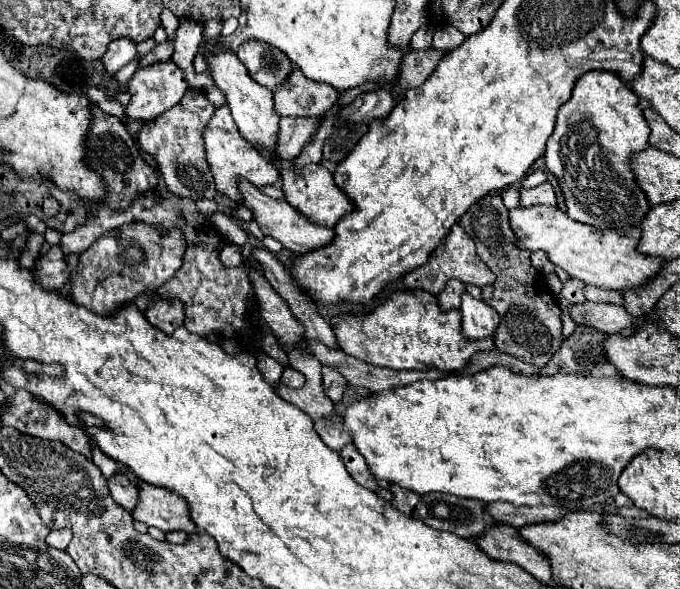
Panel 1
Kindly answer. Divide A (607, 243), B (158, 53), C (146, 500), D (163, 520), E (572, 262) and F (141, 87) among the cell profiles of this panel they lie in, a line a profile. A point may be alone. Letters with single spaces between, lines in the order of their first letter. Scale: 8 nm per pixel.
A E
B
C D
F

